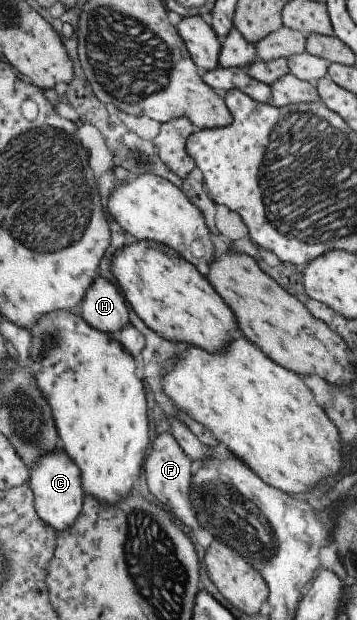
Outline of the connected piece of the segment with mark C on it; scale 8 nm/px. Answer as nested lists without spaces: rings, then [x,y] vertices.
[[[54,450],[43,452],[29,467],[30,478],[27,485],[34,495],[34,506],[37,515],[51,525],[57,532],[66,530],[77,521],[84,502],[84,489],[81,481],[81,471],[73,458],[66,451]]]

